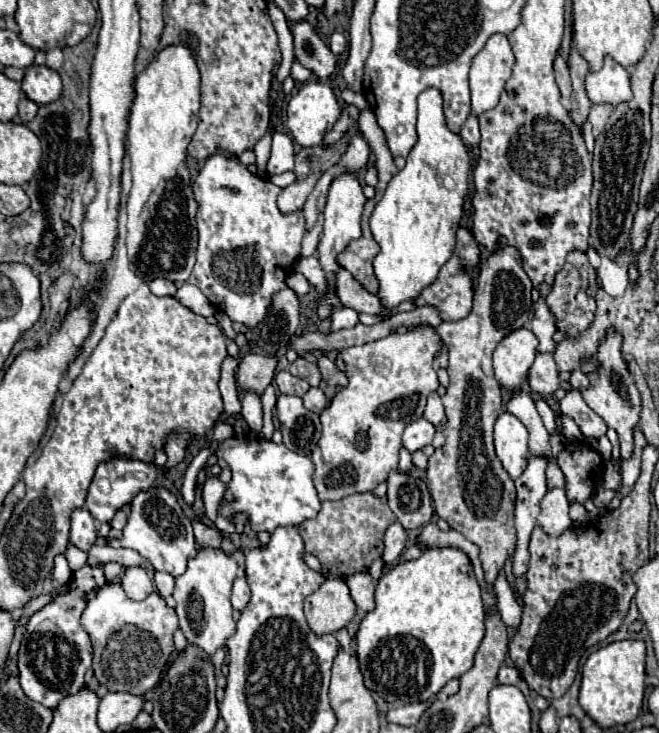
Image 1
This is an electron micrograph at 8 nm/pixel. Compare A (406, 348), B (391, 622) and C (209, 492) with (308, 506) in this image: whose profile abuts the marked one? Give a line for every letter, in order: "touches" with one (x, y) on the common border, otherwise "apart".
A: touches (312, 479)
B: apart
C: touches (223, 493)

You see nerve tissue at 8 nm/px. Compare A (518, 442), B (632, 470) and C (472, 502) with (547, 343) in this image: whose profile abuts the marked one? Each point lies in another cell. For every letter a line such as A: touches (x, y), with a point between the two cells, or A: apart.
A: apart
B: apart
C: touches (532, 313)

